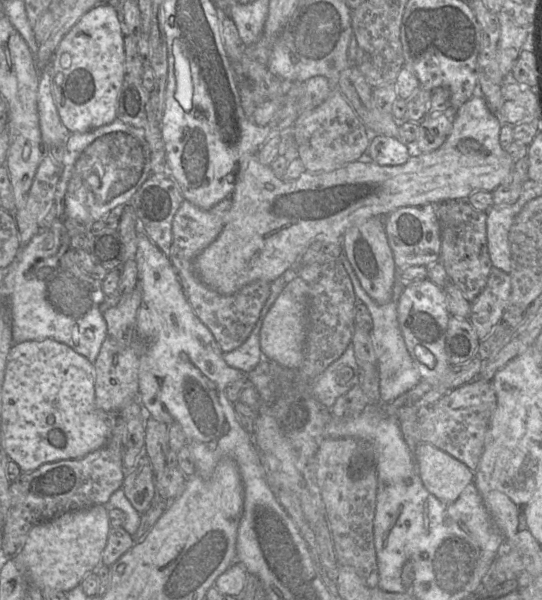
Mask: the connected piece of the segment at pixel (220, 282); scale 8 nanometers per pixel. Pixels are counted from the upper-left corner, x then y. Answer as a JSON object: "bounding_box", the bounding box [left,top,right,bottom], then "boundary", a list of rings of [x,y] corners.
{"bounding_box":[195,93,515,295],"boundary":[[[478,93],[473,95],[468,101],[466,101],[460,108],[458,108],[453,113],[451,132],[445,142],[438,149],[428,153],[416,152],[410,156],[407,162],[401,165],[382,166],[376,164],[373,161],[363,163],[357,160],[350,162],[343,167],[328,172],[313,173],[305,170],[299,176],[299,178],[295,180],[286,180],[277,177],[270,166],[261,164],[258,160],[257,154],[252,155],[249,158],[245,169],[242,172],[239,172],[235,188],[230,195],[232,205],[228,213],[228,221],[226,222],[223,230],[216,238],[216,240],[212,242],[195,258],[195,271],[198,274],[199,278],[202,280],[202,282],[208,287],[212,288],[220,294],[232,295],[238,292],[244,286],[258,280],[272,283],[282,274],[284,274],[286,270],[295,267],[298,264],[301,255],[304,253],[305,250],[310,247],[313,242],[323,237],[342,238],[343,234],[349,227],[357,223],[361,223],[371,217],[384,217],[399,208],[407,206],[420,206],[425,204],[438,205],[442,202],[454,199],[467,199],[473,192],[479,190],[492,192],[508,178],[515,162],[506,152],[506,150],[501,147],[499,143],[499,133],[501,126],[502,123],[500,119],[493,112],[490,111],[485,99]]]}

